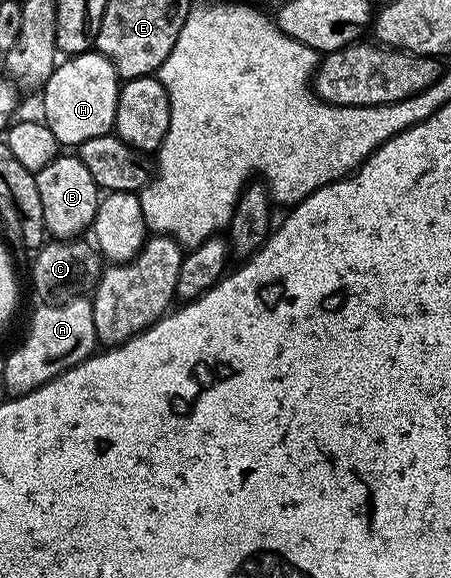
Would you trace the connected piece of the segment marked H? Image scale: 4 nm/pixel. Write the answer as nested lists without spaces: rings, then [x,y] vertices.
[[[98,50],[76,52],[64,60],[67,60],[64,64],[63,61],[56,63],[51,79],[42,86],[41,119],[53,130],[53,138],[61,146],[78,146],[89,138],[108,135],[114,129],[121,77],[110,58]]]

